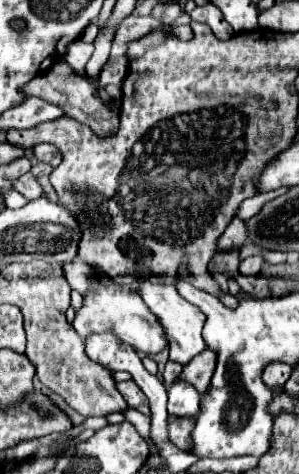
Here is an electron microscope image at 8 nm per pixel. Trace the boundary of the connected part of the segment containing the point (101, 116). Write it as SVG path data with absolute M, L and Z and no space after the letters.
M65 60L57 62L53 68L49 68L45 72L39 72L29 84L25 84L23 92L25 92L25 96L39 96L53 104L59 104L67 112L67 116L79 120L81 124L87 124L93 132L97 132L97 136L113 136L119 128L119 114L107 110L101 102L101 96L89 84L89 80L85 76L73 76L73 72L69 72L69 64L65 64Z

